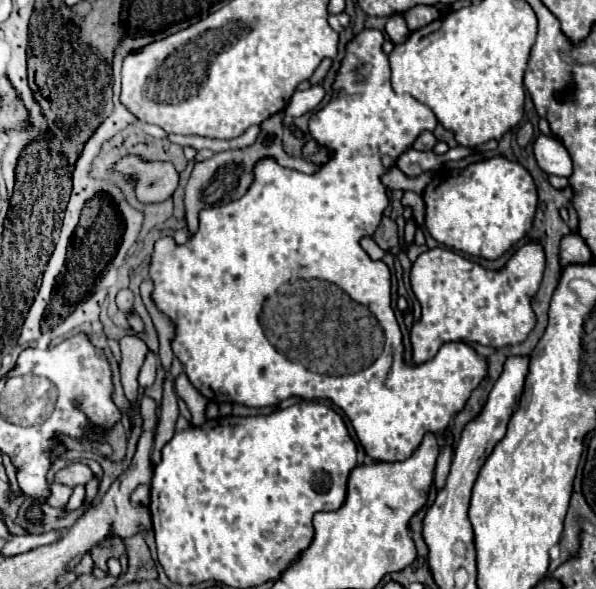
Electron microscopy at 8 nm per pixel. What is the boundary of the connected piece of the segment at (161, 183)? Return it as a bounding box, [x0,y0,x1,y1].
[117,156,179,204]

